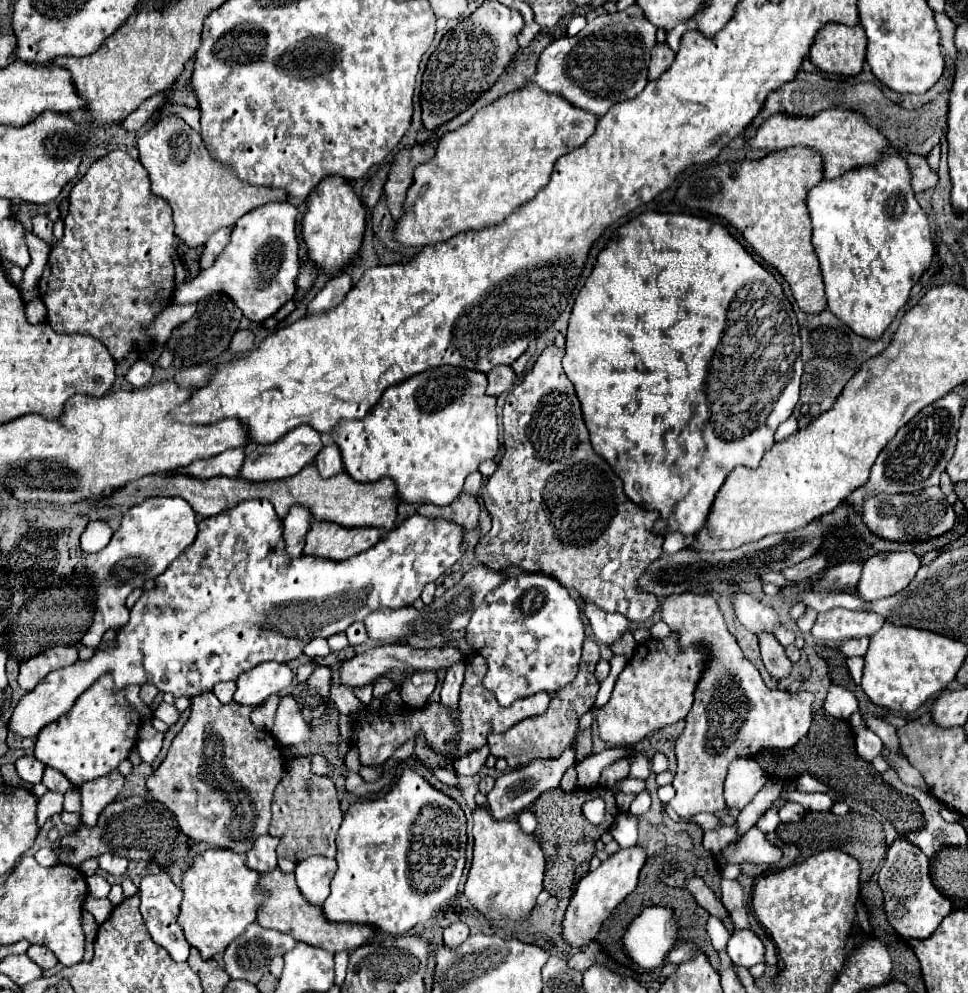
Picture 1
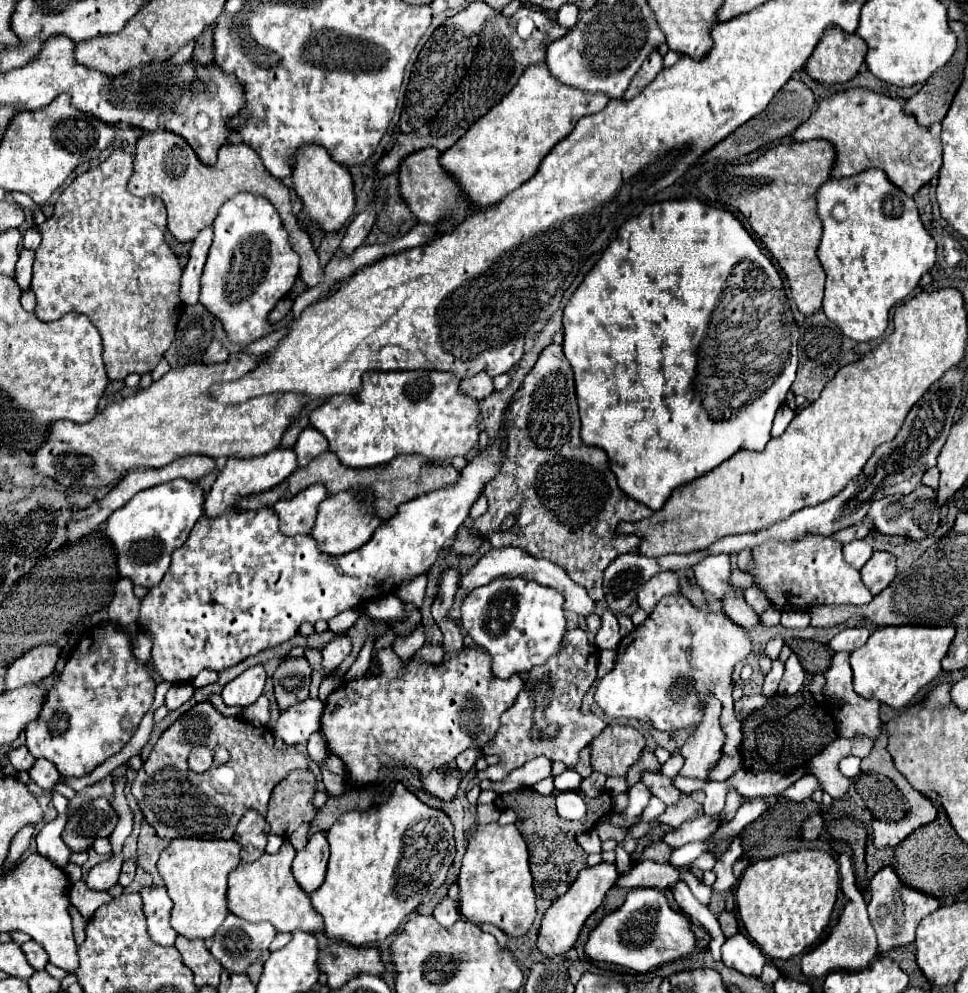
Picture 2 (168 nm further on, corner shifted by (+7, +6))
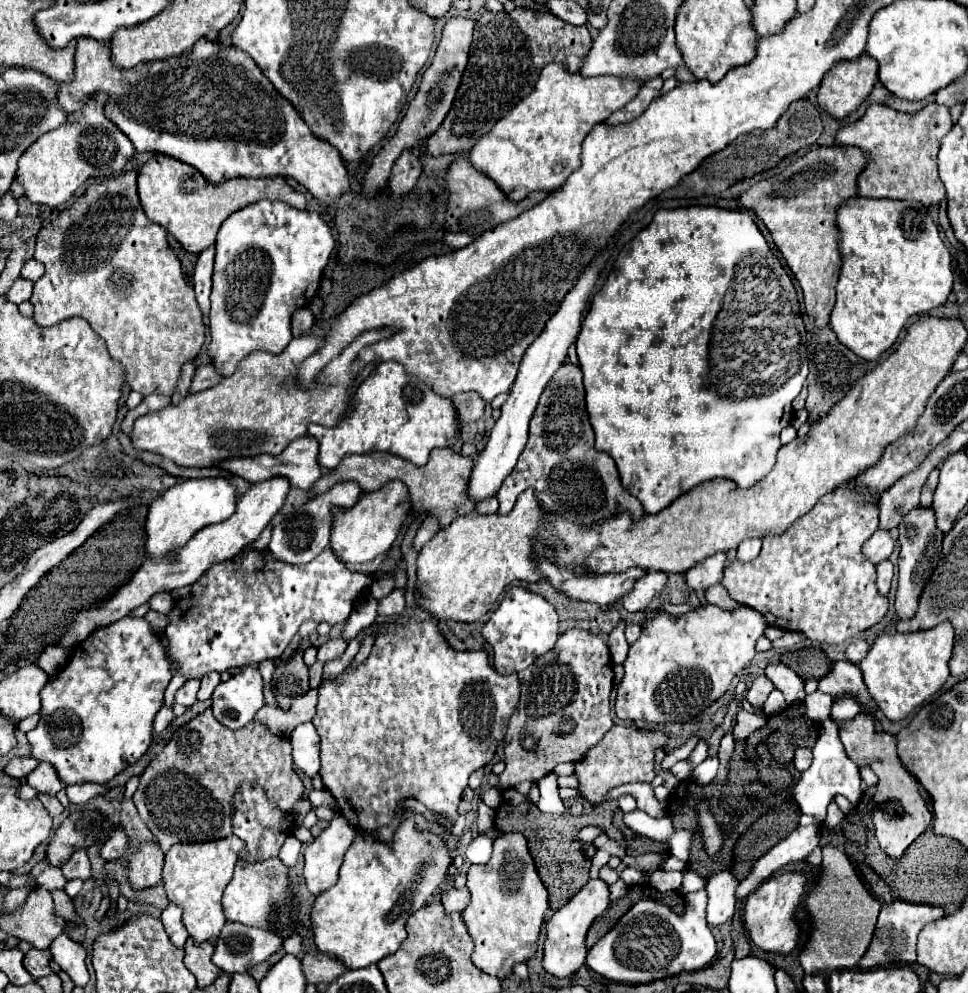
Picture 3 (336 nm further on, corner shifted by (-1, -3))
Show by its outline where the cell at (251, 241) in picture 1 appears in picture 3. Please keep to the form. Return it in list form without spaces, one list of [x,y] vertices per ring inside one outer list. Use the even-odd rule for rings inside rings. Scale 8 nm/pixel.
[[[261,200],[231,214],[219,228],[215,242],[215,268],[211,290],[211,314],[209,330],[211,342],[207,354],[217,368],[217,374],[231,376],[237,364],[253,350],[265,350],[281,354],[291,336],[291,314],[307,302],[319,290],[323,270],[335,248],[331,228],[321,220],[317,212],[297,210],[281,200]]]

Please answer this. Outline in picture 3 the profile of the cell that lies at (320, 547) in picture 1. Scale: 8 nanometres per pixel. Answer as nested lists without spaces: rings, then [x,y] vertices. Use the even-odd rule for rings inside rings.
[[[387,482],[383,488],[363,494],[361,500],[351,510],[335,510],[335,524],[331,532],[333,552],[343,562],[351,564],[371,562],[373,558],[391,548],[409,510],[411,510],[409,492],[401,482]]]

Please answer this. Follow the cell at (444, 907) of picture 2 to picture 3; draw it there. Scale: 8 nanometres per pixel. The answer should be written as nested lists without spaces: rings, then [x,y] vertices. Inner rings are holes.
[[[449,888],[441,894],[441,902],[445,906],[445,912],[463,912],[469,904],[469,890],[463,888]]]

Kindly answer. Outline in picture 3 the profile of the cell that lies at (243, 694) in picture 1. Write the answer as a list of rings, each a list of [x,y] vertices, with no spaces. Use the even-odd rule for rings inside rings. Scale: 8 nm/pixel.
[[[255,666],[235,670],[211,696],[213,716],[227,728],[243,728],[263,702],[263,678]]]

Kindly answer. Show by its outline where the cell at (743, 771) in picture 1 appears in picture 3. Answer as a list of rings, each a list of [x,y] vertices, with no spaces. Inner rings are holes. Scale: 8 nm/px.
[[[705,604],[681,616],[653,612],[623,662],[625,674],[617,690],[615,714],[621,720],[645,720],[649,724],[675,724],[697,718],[727,692],[733,676],[747,668],[755,656],[755,642],[765,628],[765,618],[745,606],[729,612]]]

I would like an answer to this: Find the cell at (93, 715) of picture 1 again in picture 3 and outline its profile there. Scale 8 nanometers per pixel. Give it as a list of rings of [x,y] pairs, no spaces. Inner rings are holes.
[[[127,614],[125,618],[95,630],[87,640],[71,650],[69,662],[49,678],[41,690],[41,718],[37,726],[27,732],[33,758],[55,766],[63,784],[93,782],[103,784],[135,764],[151,744],[153,718],[163,706],[163,694],[171,680],[171,660],[157,632],[145,618]]]

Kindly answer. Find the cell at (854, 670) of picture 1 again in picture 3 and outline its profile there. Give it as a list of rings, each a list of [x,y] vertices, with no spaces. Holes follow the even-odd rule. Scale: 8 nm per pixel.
[[[835,662],[833,668],[829,670],[829,674],[823,676],[817,682],[817,690],[825,692],[825,694],[831,694],[833,698],[849,694],[849,696],[859,698],[863,710],[867,710],[871,714],[877,710],[877,704],[867,694],[867,688],[865,688],[865,682],[863,682],[863,674],[861,674],[857,664]]]

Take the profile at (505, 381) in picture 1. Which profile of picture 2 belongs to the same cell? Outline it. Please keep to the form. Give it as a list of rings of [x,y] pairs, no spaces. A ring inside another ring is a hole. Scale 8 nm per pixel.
[[[481,371],[481,375],[473,375],[469,379],[463,379],[461,389],[465,395],[471,395],[475,399],[485,399],[487,395],[493,393],[495,385],[493,385],[493,377],[489,377],[485,371]]]

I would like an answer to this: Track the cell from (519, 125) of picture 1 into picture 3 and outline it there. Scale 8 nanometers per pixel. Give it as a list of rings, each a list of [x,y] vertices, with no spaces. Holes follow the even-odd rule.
[[[547,64],[543,70],[541,70],[541,74],[539,74],[539,80],[537,80],[537,84],[535,84],[535,88],[533,88],[533,92],[529,94],[529,96],[525,96],[507,116],[503,116],[495,126],[493,126],[493,130],[489,132],[489,134],[485,134],[475,146],[473,146],[473,150],[469,152],[469,160],[473,162],[473,166],[477,168],[477,170],[481,170],[483,174],[487,174],[491,180],[495,180],[497,184],[499,184],[499,188],[509,196],[509,200],[515,200],[515,202],[519,202],[519,200],[523,200],[523,198],[527,198],[531,192],[535,192],[535,190],[557,190],[559,188],[559,184],[561,182],[565,182],[577,168],[579,168],[579,164],[581,164],[581,144],[583,144],[583,140],[585,140],[585,136],[591,132],[591,128],[595,128],[597,124],[601,124],[601,122],[605,122],[613,112],[617,112],[617,110],[621,110],[629,100],[633,100],[635,96],[637,96],[637,92],[641,90],[641,84],[633,84],[633,80],[617,80],[617,76],[601,76],[601,78],[583,78],[579,72],[569,72],[567,68],[565,68],[565,64]]]

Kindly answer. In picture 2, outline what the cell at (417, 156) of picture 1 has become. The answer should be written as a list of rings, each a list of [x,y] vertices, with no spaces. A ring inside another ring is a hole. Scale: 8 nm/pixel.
[[[425,147],[423,151],[417,151],[413,155],[407,155],[399,165],[399,193],[405,199],[411,213],[421,223],[437,223],[443,217],[453,217],[455,223],[461,223],[471,211],[457,193],[457,187],[453,185],[453,179],[445,175],[445,171],[439,165],[439,151],[435,147]]]

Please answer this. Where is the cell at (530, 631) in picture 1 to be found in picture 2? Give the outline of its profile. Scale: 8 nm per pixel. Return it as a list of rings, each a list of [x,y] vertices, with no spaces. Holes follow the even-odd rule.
[[[501,577],[485,587],[477,587],[467,595],[461,605],[461,625],[473,637],[473,641],[483,647],[493,659],[493,675],[499,679],[509,679],[511,675],[529,675],[529,671],[541,663],[545,663],[551,655],[557,655],[563,647],[563,639],[567,633],[567,621],[563,611],[563,595],[545,587],[529,577]]]

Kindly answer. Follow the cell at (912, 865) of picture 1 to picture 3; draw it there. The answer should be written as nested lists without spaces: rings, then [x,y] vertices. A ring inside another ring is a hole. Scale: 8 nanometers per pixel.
[[[895,900],[893,904],[883,906],[879,920],[877,920],[873,940],[865,956],[859,960],[859,968],[873,968],[873,966],[883,966],[883,964],[893,964],[893,962],[913,964],[917,960],[917,934],[921,932],[925,924],[937,918],[943,918],[943,916],[945,916],[943,908],[927,906],[927,904],[911,904],[911,902]]]

